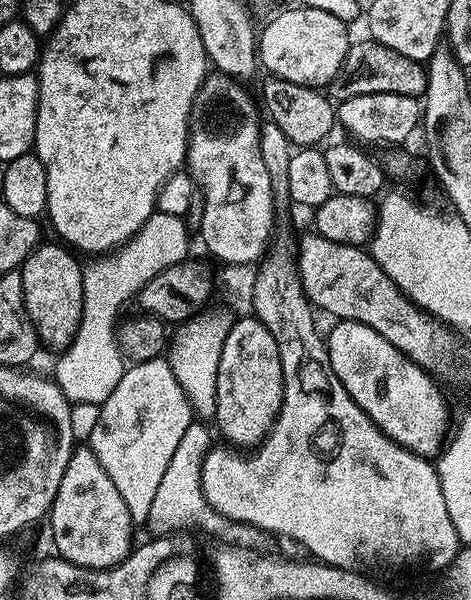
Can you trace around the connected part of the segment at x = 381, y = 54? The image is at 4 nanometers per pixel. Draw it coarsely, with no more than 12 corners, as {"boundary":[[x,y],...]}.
{"boundary":[[372,37],[350,46],[333,101],[424,96],[427,71]]}

